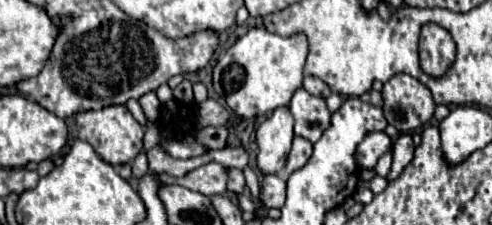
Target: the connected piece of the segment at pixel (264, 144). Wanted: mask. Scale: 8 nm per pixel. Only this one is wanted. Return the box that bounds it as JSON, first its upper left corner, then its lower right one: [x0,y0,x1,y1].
[256,107,294,173]

